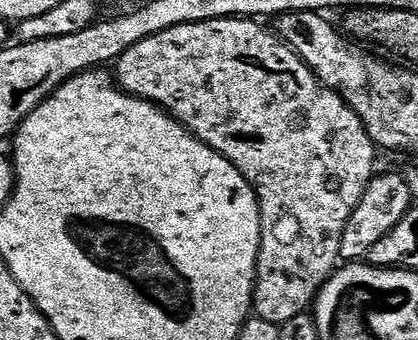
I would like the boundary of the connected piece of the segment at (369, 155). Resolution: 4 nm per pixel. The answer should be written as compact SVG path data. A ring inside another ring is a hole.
M250 17L237 19L209 19L203 23L181 23L164 33L149 35L144 41L132 45L118 59L116 70L117 86L121 87L127 95L135 95L137 99L147 99L155 107L161 107L167 115L178 120L187 131L193 133L198 140L220 153L248 181L248 185L256 193L258 208L262 214L262 244L258 250L257 283L254 289L253 314L264 321L272 321L276 324L292 321L292 317L303 314L313 304L318 291L326 283L326 280L334 274L340 263L340 241L344 237L344 225L348 225L348 217L360 205L360 197L368 189L368 185L374 180L376 168L374 168L374 153L376 146L369 139L360 117L350 108L335 91L326 88L314 75L308 65L268 26L261 27L261 22Z

